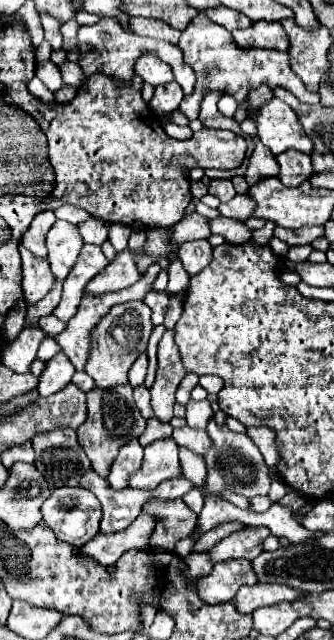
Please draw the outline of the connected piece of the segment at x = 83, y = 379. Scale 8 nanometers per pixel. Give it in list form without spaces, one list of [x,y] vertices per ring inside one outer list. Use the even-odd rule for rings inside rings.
[[[75,372],[73,384],[75,384],[79,390],[83,390],[83,392],[89,392],[89,390],[95,388],[95,382],[93,382],[85,372]]]

